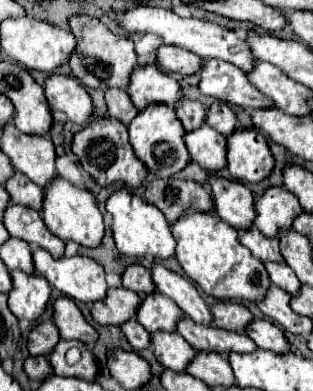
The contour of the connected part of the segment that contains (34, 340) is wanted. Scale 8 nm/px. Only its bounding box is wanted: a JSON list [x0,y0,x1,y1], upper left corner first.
[27,320,59,356]

